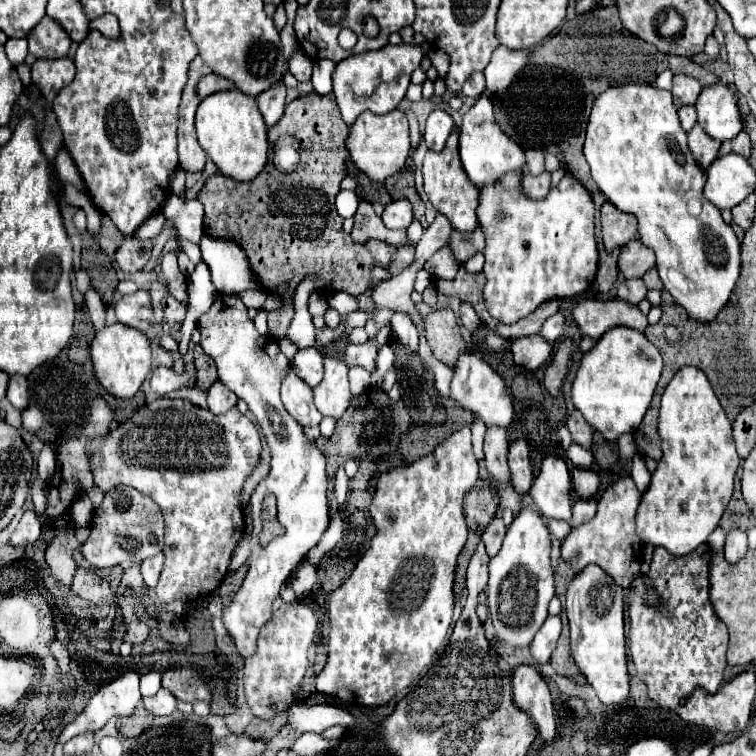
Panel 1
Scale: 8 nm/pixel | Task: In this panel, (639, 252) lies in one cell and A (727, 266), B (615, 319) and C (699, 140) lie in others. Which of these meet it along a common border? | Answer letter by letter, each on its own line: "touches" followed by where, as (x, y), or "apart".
A: touches (650, 248)
B: apart
C: apart

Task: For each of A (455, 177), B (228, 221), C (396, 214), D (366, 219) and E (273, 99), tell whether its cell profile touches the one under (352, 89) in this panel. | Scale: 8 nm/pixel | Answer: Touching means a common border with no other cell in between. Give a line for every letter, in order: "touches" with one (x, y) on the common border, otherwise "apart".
A: apart
B: touches (339, 110)
C: apart
D: apart
E: apart

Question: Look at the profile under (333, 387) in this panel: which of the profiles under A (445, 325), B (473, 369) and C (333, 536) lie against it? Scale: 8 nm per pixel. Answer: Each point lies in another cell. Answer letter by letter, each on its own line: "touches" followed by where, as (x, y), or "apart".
A: apart
B: apart
C: apart

